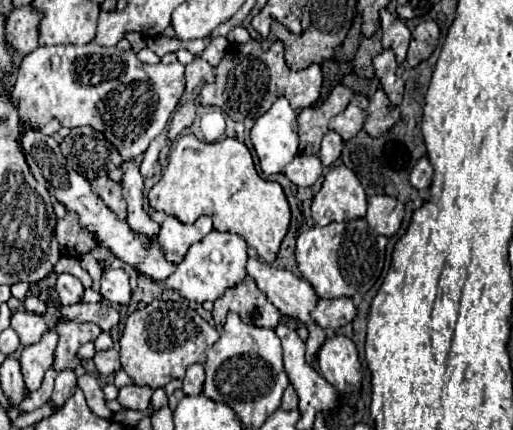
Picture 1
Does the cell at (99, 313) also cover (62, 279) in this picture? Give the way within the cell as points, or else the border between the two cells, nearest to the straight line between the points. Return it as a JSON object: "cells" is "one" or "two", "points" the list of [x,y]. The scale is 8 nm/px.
{"cells":"two","points":[[56,298],[58,298],[60,300],[60,303],[64,305],[73,305],[81,303]]}

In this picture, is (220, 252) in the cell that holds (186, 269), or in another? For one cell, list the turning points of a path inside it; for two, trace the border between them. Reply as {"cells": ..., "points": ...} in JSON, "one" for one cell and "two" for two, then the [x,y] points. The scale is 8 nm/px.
{"cells":"one","points":[[213,246]]}

